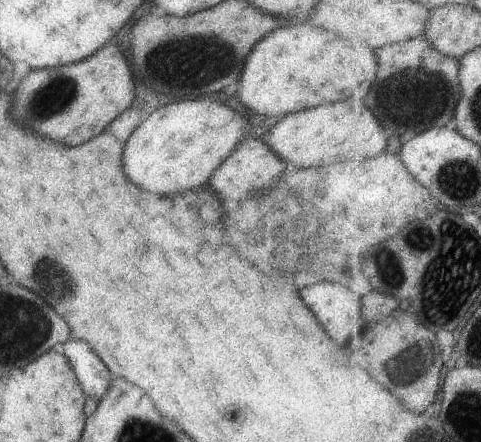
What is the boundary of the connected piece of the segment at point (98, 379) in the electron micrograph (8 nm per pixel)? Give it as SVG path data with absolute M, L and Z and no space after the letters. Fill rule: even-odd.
M67 340L62 343L61 354L69 360L81 388L85 390L83 394L86 398L99 400L99 396L107 392L105 388L111 380L111 374L89 348L89 344L85 344L83 340Z

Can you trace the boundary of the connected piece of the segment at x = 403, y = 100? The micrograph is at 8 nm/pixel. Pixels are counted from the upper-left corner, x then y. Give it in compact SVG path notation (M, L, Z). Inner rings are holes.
M423 37L379 48L377 56L381 70L365 102L383 122L413 120L413 122L391 122L385 126L387 130L395 132L395 136L399 136L401 144L415 138L411 134L421 134L430 128L443 127L453 119L463 94L460 58L445 56Z

